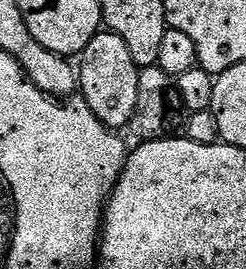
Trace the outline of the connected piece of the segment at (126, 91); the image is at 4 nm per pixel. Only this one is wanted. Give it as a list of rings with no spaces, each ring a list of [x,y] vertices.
[[[99,32],[87,44],[87,48],[79,55],[79,94],[91,112],[97,119],[110,130],[117,132],[122,128],[128,127],[131,116],[135,112],[135,100],[139,100],[139,76],[141,71],[131,60],[131,52],[127,49],[127,44],[117,34]]]

